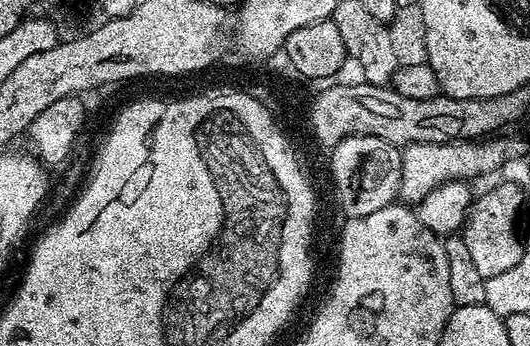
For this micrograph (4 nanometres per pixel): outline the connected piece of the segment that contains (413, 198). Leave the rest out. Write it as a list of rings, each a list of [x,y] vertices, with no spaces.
[[[498,137],[485,141],[455,141],[452,143],[408,143],[401,148],[400,164],[396,186],[401,202],[418,205],[428,197],[430,191],[448,182],[471,181],[477,175],[497,172],[508,158],[508,152]]]

